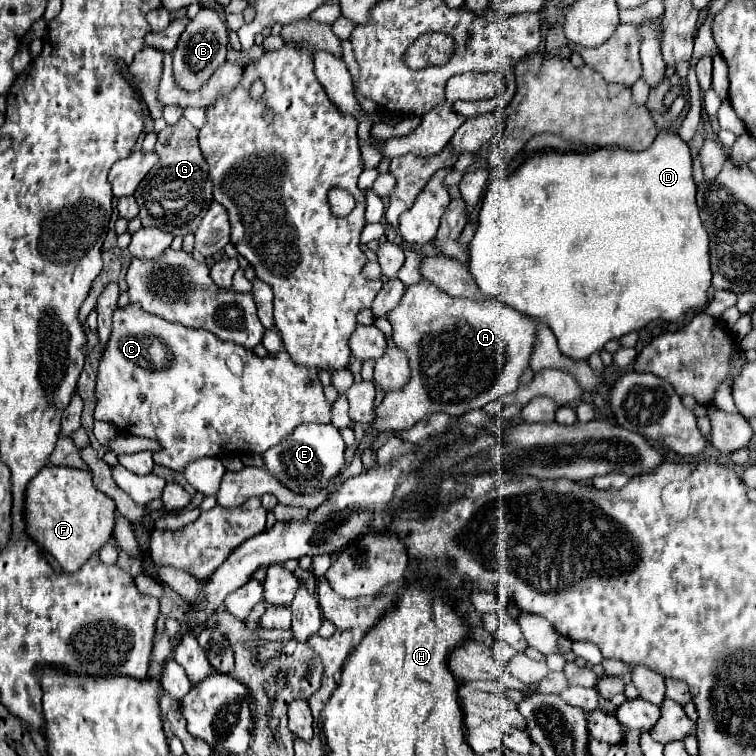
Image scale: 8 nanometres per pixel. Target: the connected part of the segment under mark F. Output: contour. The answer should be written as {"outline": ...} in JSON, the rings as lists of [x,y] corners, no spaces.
{"outline":[[[45,466],[27,486],[27,532],[59,564],[63,572],[77,572],[111,538],[115,528],[115,502],[93,486],[89,470]]]}

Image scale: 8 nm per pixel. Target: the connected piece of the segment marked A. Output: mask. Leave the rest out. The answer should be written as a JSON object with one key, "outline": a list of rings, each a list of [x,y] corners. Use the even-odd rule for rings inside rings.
{"outline":[[[421,280],[419,284],[407,286],[397,310],[389,314],[389,322],[393,326],[393,342],[397,348],[405,350],[409,358],[411,378],[403,390],[389,394],[389,398],[381,402],[377,414],[379,430],[409,430],[425,416],[435,412],[445,412],[453,418],[459,418],[469,410],[479,410],[485,404],[515,392],[519,386],[519,376],[529,364],[533,322],[531,318],[525,318],[525,314],[517,314],[511,306],[505,306],[497,300],[479,302],[469,298],[449,298],[431,282]]]}

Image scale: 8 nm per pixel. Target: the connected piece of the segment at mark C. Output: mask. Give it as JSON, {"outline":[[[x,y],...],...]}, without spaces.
{"outline":[[[127,304],[113,314],[111,340],[103,350],[95,394],[95,420],[111,420],[121,432],[157,440],[163,450],[155,452],[155,464],[177,472],[189,462],[205,456],[263,454],[287,438],[299,424],[331,422],[331,406],[323,396],[315,370],[293,366],[285,352],[259,358],[255,352],[231,342],[221,342],[205,330],[179,326],[177,322],[167,322],[159,316],[147,314],[139,304]]]}

